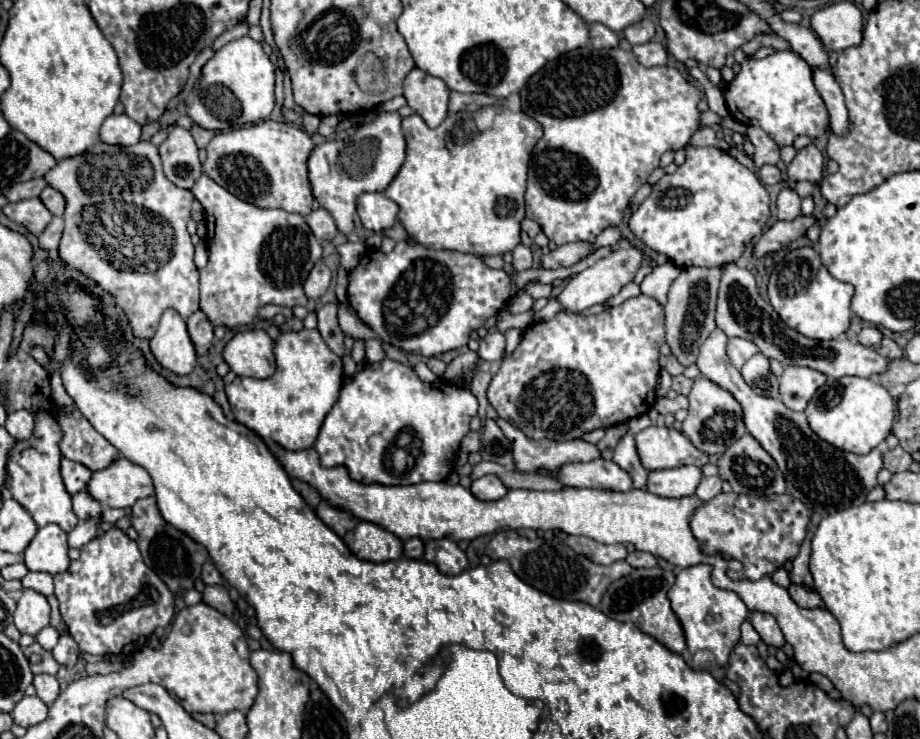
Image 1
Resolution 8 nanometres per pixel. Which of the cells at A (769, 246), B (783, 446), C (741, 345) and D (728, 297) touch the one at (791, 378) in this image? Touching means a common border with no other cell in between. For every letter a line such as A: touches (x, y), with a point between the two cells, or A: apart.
A: apart
B: touches (789, 408)
C: apart
D: touches (809, 368)

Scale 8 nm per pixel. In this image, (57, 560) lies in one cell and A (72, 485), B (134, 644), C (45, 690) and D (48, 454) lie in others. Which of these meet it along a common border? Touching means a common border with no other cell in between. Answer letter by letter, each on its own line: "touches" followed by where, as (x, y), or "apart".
A: apart
B: touches (64, 570)
C: apart
D: touches (55, 524)

